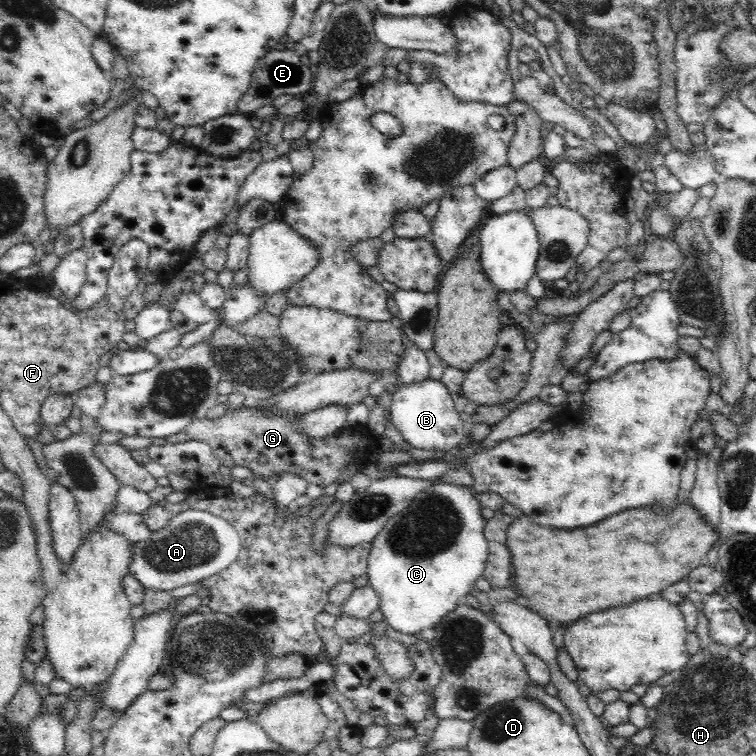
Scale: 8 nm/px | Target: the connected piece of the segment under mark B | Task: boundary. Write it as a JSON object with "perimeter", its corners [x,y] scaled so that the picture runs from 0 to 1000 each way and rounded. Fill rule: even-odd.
{"perimeter":[[[569,499],[558,505],[526,507],[519,521],[515,545],[519,558],[534,579],[538,591],[553,595],[602,595],[608,594],[618,579],[614,558],[603,542],[599,522],[583,503]]]}

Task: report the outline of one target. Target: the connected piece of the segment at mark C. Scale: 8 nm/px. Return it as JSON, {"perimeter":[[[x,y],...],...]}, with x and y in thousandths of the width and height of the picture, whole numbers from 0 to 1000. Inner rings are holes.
{"perimeter":[[[574,635],[570,643],[566,643],[566,647],[558,648],[553,655],[545,659],[545,664],[530,675],[526,680],[522,680],[509,694],[508,698],[497,708],[497,712],[491,717],[492,725],[489,735],[485,741],[485,759],[488,762],[488,772],[492,774],[492,778],[496,778],[496,782],[503,790],[503,807],[504,812],[508,812],[508,817],[521,833],[532,836],[532,839],[550,839],[556,833],[562,833],[566,831],[574,831],[582,817],[601,807],[603,799],[607,799],[612,795],[626,775],[628,775],[630,766],[634,762],[638,762],[640,754],[642,743],[644,742],[644,735],[647,734],[647,722],[646,716],[640,706],[640,697],[644,687],[638,683],[638,671],[631,660],[631,655],[627,648],[622,644],[614,644],[614,642],[601,642],[593,640],[590,638],[582,638],[582,635]]]}

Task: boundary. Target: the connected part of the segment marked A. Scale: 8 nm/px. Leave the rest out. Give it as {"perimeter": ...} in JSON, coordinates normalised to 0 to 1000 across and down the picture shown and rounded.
{"perimeter":[[[271,671],[249,672],[226,684],[225,690],[210,702],[202,704],[196,714],[176,718],[173,726],[171,758],[192,779],[228,782],[230,778],[238,778],[246,772],[266,770],[296,751],[302,751],[317,730],[317,710],[302,689],[280,681],[271,675]]]}

